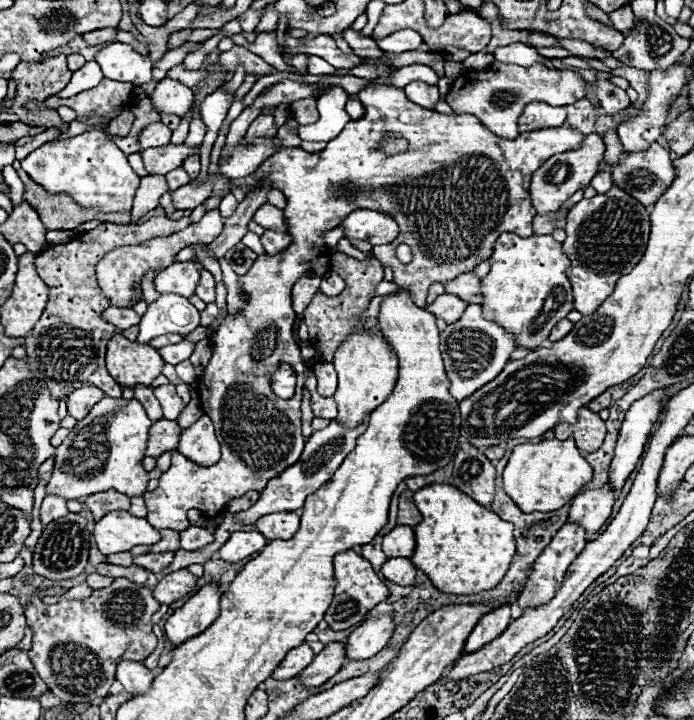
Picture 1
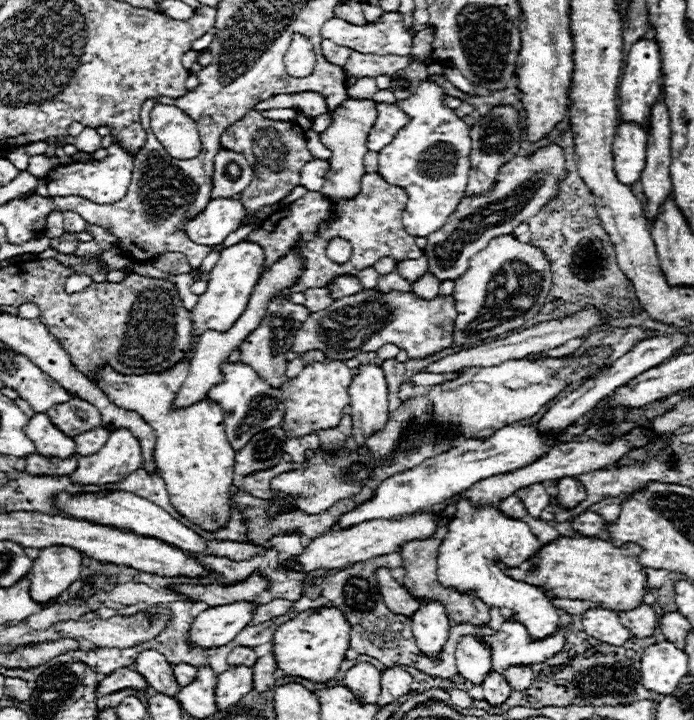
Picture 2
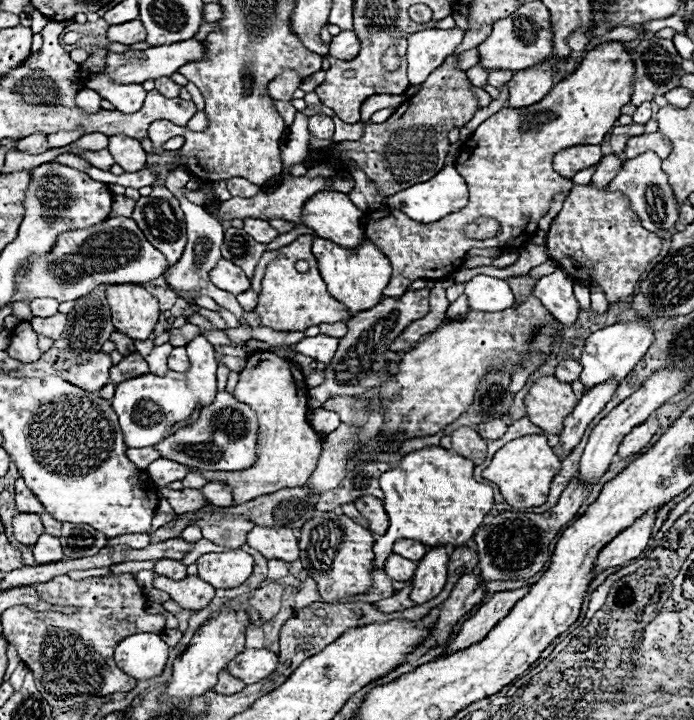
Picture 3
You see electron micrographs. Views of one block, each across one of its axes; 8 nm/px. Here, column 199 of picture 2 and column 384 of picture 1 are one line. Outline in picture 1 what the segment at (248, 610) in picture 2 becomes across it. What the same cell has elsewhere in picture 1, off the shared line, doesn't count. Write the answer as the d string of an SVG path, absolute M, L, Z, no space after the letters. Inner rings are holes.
M392 614L378 616L374 620L366 620L362 626L358 626L346 640L346 658L348 660L366 660L378 654L390 640L394 632L394 620Z

